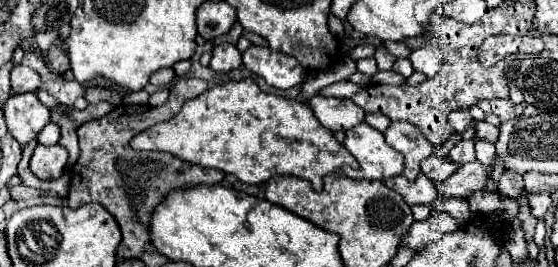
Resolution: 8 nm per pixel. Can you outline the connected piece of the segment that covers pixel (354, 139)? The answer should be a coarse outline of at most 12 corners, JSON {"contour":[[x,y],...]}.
{"contour":[[367,123],[345,133],[345,147],[359,169],[349,179],[391,179],[403,155]]}

